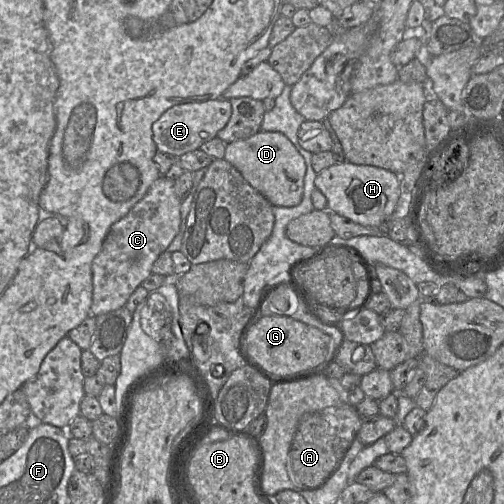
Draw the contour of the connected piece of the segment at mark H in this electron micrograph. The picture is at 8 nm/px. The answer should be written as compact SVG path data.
M339 161L317 173L314 185L327 200L327 209L364 226L383 224L394 211L400 193L399 177L386 169Z

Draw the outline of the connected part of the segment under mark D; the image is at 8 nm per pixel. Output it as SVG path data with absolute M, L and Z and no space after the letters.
M260 131L249 138L227 143L223 158L272 206L292 207L302 201L306 163L284 134Z

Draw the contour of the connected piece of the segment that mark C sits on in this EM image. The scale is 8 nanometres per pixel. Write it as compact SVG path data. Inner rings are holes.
M160 176L128 214L112 225L101 251L92 262L91 315L97 317L123 307L135 289L152 273L154 261L167 250L179 231L180 206L174 181Z

